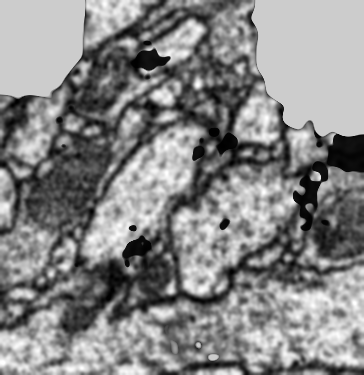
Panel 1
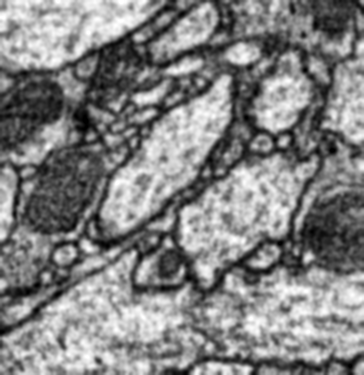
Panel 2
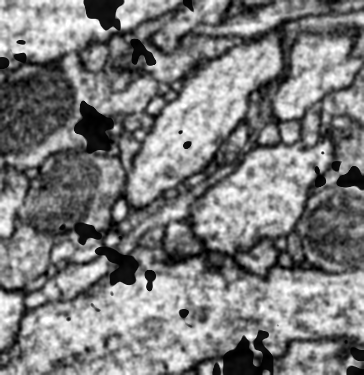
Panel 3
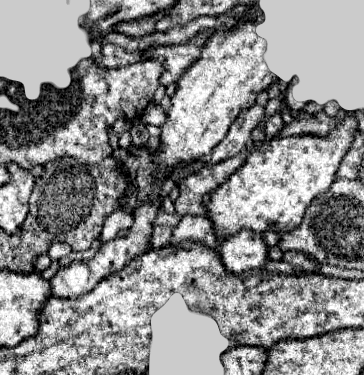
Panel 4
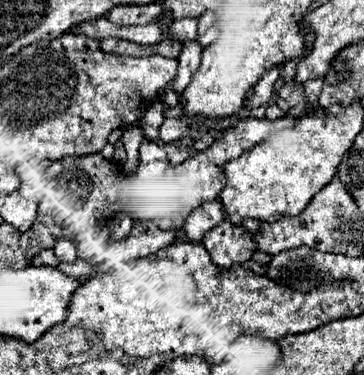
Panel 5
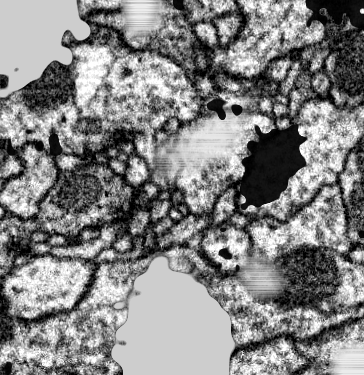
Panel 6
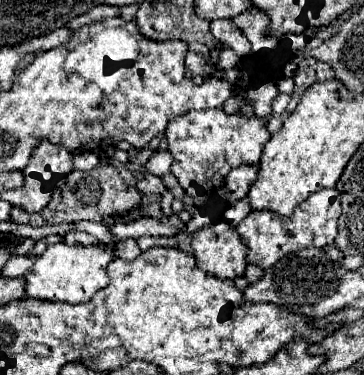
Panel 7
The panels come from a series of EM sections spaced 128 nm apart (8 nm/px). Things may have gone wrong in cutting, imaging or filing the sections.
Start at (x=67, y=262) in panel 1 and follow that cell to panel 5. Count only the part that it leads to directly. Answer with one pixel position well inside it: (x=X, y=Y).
(x=63, y=249)

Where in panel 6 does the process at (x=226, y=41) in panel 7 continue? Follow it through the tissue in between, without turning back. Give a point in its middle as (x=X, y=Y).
(x=206, y=32)

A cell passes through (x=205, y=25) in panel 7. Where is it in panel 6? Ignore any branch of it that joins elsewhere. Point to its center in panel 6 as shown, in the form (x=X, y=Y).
(x=169, y=32)

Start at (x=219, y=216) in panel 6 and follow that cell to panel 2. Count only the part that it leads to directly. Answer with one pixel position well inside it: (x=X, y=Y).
(x=166, y=269)

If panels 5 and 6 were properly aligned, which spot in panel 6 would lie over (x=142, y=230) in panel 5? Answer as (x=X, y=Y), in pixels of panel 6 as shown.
(x=146, y=235)

